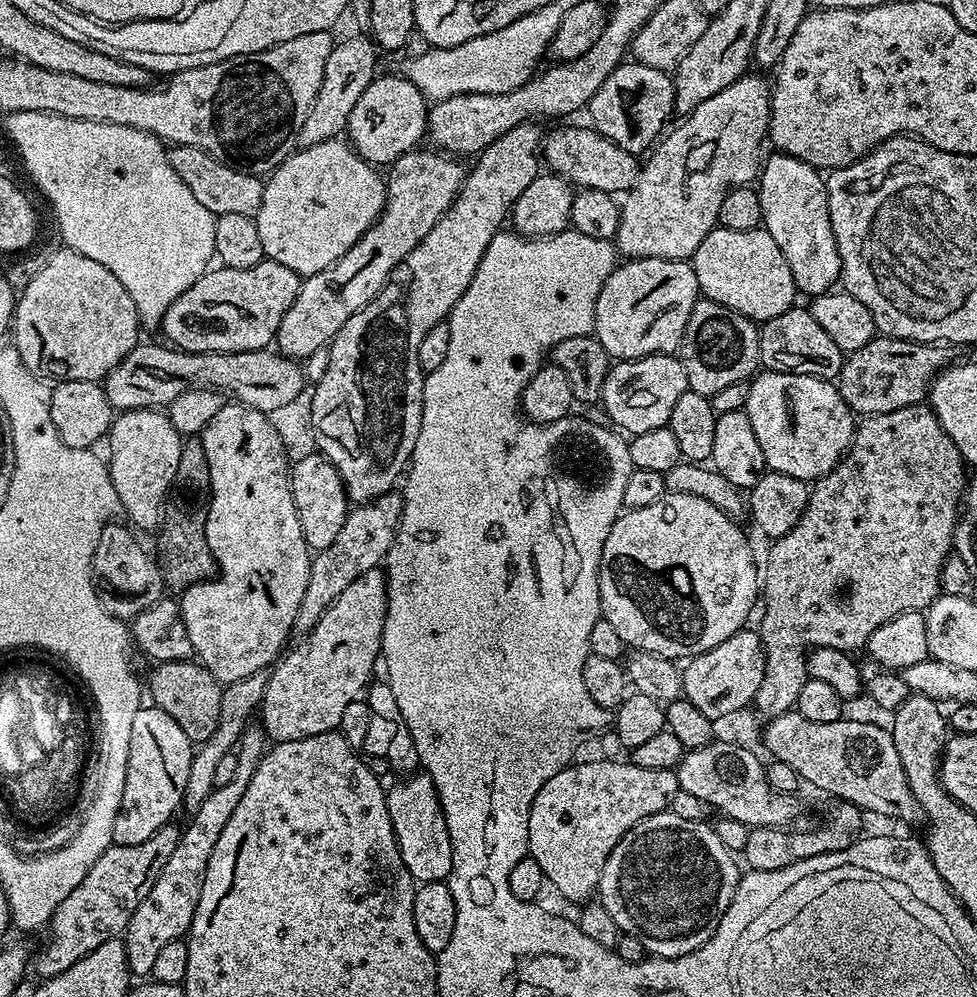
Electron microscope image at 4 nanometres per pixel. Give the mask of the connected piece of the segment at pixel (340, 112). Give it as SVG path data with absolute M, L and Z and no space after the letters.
M367 35L364 36L352 36L341 44L340 41L333 43L330 58L326 58L326 74L322 78L318 98L314 106L310 106L310 114L306 114L306 122L302 122L296 135L297 149L335 140L347 129L350 110L354 110L358 98L362 98L362 90L366 90L366 86L370 86L370 82L378 75L376 69L378 49Z

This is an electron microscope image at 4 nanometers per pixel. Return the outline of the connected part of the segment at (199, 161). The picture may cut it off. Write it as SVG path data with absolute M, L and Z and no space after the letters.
M177 144L168 148L168 161L170 166L190 186L190 194L206 206L213 216L222 214L246 214L255 217L259 207L262 206L262 194L264 193L264 180L254 176L250 172L244 172L240 168L231 168L224 161L206 154L201 148Z

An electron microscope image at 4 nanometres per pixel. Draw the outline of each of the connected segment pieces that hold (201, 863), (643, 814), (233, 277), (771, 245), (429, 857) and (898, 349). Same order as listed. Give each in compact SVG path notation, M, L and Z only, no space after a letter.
M250 726L242 734L238 747L235 749L238 758L238 770L234 772L234 779L226 782L226 786L215 786L211 794L198 806L198 810L191 813L188 825L183 825L178 846L174 846L174 854L166 861L166 866L162 866L162 874L150 886L150 894L142 898L142 906L134 910L134 918L130 918L128 929L125 930L122 937L124 949L126 950L126 962L128 971L133 977L148 978L152 975L152 967L158 959L159 952L162 951L169 942L187 937L188 928L194 922L194 910L198 910L198 894L202 894L202 882L206 874L206 866L210 862L210 854L214 854L214 845L218 842L218 837L222 835L222 830L226 822L230 822L230 817L234 814L234 809L238 807L238 802L242 802L242 794L246 794L246 786L250 786L250 778L254 778L254 770L260 765L260 757L266 751L266 737L263 727Z
M588 760L585 764L573 762L564 768L534 798L528 815L528 855L542 866L542 874L568 900L588 902L597 895L602 866L606 858L618 846L620 839L640 820L659 812L667 812L672 806L674 793L673 769L646 770L637 764L620 760Z
M262 259L249 268L213 267L186 294L174 298L162 321L167 343L182 352L249 352L268 348L298 290L302 277L290 266Z
M762 226L754 230L713 228L706 238L702 238L702 246L698 246L690 263L703 299L718 302L753 322L778 318L778 314L790 310L797 303L794 274L790 274L790 266L786 266L778 242L774 242Z
M412 774L401 780L404 780L401 784L389 787L386 795L402 862L420 884L447 881L452 874L450 830L446 830L446 818L434 782L426 774Z
M877 335L876 339L866 342L862 350L847 353L844 365L840 368L838 387L846 406L860 418L890 414L906 406L921 403L929 395L932 381L953 363L953 349L940 344L920 344L916 340L900 340L897 336Z

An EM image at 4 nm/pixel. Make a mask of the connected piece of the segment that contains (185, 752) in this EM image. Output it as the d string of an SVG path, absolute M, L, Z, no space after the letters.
M141 706L138 714L134 714L134 723L130 726L130 758L126 762L126 786L122 790L122 806L118 810L118 818L114 818L113 844L121 846L138 846L138 842L146 842L146 838L154 838L162 826L173 819L172 815L181 811L184 803L186 782L194 770L192 764L192 741L182 734L182 726L170 718L161 708Z

